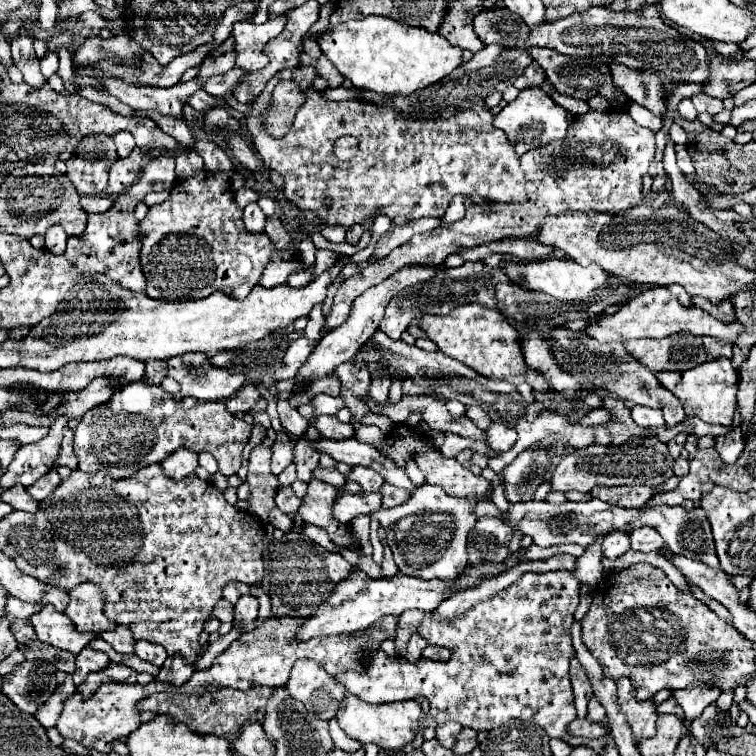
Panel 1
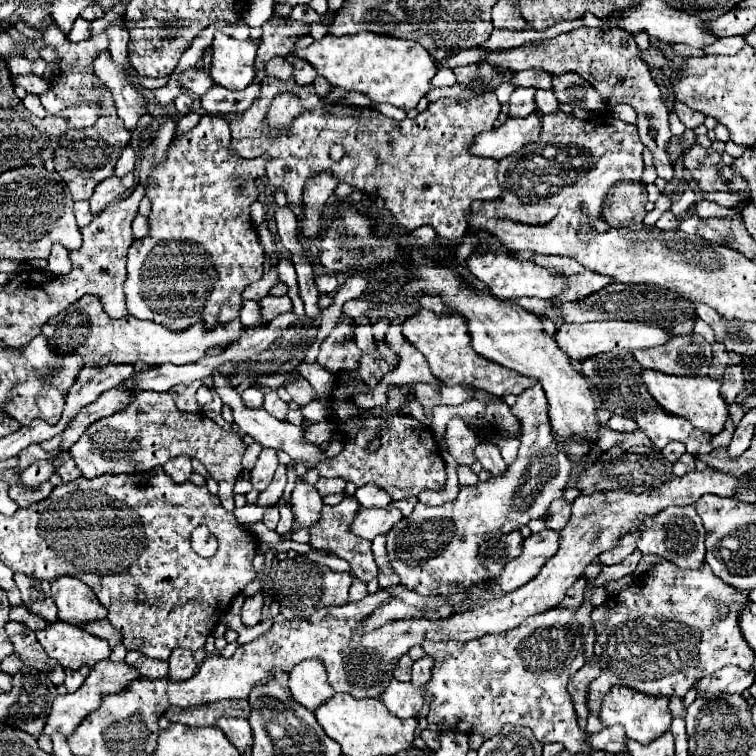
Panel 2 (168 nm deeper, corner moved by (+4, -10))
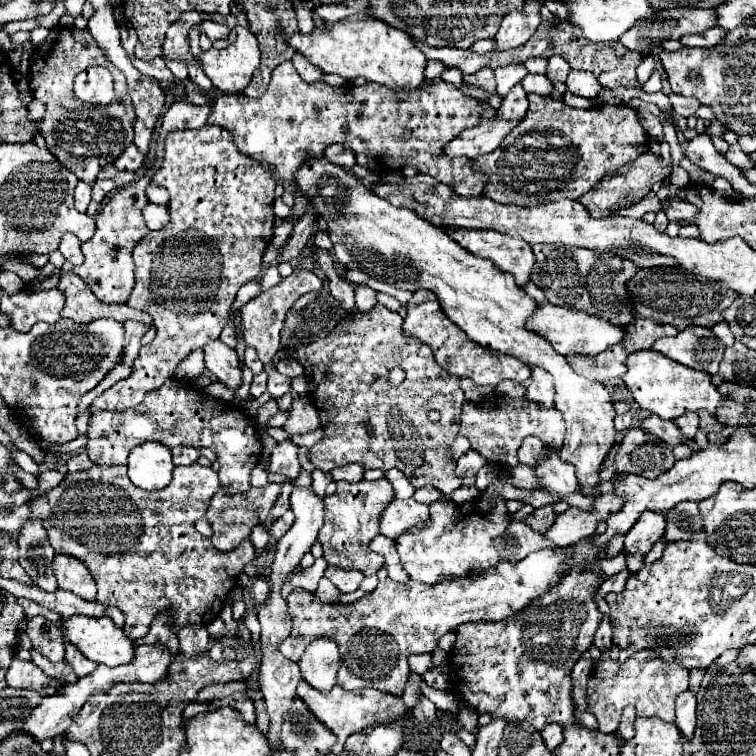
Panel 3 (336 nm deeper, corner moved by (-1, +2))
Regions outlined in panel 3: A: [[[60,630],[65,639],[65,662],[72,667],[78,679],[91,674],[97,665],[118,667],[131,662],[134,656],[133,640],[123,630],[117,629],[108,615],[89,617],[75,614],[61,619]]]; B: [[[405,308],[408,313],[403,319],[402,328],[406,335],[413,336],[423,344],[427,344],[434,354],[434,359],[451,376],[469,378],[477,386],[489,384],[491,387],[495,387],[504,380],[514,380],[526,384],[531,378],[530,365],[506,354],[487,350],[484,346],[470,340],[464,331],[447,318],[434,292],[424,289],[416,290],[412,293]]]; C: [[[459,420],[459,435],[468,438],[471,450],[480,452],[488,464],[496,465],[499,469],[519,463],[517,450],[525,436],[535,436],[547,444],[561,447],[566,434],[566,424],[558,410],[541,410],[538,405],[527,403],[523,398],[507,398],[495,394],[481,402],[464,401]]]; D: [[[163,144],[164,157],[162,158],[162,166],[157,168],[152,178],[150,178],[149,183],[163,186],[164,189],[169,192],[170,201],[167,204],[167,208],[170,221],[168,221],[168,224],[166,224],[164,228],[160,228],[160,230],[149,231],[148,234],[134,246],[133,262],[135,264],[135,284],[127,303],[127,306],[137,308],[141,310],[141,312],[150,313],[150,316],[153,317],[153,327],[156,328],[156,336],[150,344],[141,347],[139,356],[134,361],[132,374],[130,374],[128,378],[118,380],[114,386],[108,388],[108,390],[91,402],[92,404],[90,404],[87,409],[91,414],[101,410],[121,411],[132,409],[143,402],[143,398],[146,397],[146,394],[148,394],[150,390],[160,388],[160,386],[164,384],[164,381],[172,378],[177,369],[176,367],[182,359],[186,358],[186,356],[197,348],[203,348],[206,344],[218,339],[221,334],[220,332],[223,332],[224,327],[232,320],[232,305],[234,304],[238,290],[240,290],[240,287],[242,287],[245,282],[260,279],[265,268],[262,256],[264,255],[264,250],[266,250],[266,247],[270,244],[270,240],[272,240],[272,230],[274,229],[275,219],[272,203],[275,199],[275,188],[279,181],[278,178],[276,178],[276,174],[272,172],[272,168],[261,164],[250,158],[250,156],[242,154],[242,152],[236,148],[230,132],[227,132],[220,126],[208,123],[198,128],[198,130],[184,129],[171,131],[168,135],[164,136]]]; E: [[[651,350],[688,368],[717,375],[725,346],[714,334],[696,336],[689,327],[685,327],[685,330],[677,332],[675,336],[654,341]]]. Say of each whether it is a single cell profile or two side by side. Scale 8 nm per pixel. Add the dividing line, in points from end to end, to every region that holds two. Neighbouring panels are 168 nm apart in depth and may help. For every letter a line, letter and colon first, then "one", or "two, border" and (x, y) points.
A: two, border (65, 643), (69, 642), (96, 665)
B: one
C: one
D: one
E: one

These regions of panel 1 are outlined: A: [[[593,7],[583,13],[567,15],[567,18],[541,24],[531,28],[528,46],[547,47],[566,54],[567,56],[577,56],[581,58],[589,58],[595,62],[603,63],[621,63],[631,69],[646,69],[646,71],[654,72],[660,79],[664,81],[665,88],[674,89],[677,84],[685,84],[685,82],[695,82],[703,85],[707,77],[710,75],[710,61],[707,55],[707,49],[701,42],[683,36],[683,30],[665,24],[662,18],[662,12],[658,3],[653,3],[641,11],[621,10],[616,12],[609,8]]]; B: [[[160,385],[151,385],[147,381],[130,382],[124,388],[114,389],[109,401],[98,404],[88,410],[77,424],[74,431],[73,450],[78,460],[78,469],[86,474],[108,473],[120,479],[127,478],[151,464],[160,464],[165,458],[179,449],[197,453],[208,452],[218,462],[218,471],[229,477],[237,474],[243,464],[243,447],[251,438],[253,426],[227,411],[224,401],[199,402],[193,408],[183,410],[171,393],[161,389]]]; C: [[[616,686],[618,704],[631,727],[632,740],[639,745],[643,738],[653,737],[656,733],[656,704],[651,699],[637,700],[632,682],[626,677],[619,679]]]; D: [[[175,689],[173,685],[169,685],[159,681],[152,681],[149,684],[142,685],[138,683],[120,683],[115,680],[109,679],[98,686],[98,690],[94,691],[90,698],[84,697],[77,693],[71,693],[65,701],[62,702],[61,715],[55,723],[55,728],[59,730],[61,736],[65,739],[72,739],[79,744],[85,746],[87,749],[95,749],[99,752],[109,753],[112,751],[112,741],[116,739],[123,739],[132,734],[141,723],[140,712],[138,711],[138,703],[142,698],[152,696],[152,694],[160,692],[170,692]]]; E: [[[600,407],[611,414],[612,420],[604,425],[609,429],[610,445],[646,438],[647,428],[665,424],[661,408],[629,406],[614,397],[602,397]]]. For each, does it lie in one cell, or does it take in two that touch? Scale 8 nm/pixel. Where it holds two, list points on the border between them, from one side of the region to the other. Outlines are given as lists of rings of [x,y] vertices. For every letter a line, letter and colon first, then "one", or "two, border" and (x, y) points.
A: one
B: one
C: one
D: one
E: two, border (631, 406), (630, 416), (639, 425), (646, 428)

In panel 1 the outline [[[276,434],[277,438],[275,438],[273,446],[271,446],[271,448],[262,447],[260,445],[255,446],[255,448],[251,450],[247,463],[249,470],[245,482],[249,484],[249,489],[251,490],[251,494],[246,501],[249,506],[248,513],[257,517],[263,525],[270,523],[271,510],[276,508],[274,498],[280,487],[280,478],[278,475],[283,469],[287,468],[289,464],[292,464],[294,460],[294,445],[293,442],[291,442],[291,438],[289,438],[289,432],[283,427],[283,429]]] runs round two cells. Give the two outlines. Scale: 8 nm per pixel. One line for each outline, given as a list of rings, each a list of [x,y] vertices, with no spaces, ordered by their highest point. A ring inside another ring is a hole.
[[[286,428],[277,432],[275,443],[271,446],[271,471],[273,474],[279,475],[283,469],[287,468],[294,460],[294,445],[289,438],[289,432]]]
[[[255,446],[247,463],[249,470],[245,482],[249,484],[250,496],[247,498],[248,513],[257,517],[263,525],[270,523],[270,514],[276,508],[275,495],[280,487],[280,478],[271,471],[270,448]]]

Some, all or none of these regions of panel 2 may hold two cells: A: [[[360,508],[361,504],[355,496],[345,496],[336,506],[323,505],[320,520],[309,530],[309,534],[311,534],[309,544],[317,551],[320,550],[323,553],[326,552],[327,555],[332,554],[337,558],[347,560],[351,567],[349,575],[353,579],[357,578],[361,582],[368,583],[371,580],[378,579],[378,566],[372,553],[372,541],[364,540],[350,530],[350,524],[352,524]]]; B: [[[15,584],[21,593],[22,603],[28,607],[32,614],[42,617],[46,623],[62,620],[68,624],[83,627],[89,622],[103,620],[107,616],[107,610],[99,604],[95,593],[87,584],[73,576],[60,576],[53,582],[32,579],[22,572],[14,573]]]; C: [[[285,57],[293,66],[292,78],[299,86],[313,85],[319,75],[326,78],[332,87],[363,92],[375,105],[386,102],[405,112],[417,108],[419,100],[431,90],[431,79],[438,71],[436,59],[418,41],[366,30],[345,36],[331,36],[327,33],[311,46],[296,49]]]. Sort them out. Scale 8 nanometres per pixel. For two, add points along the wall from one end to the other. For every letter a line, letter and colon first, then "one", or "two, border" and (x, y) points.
A: one
B: two, border (50, 583), (51, 598), (57, 610), (56, 617), (58, 619)
C: two, border (292, 54), (304, 59), (317, 74)

